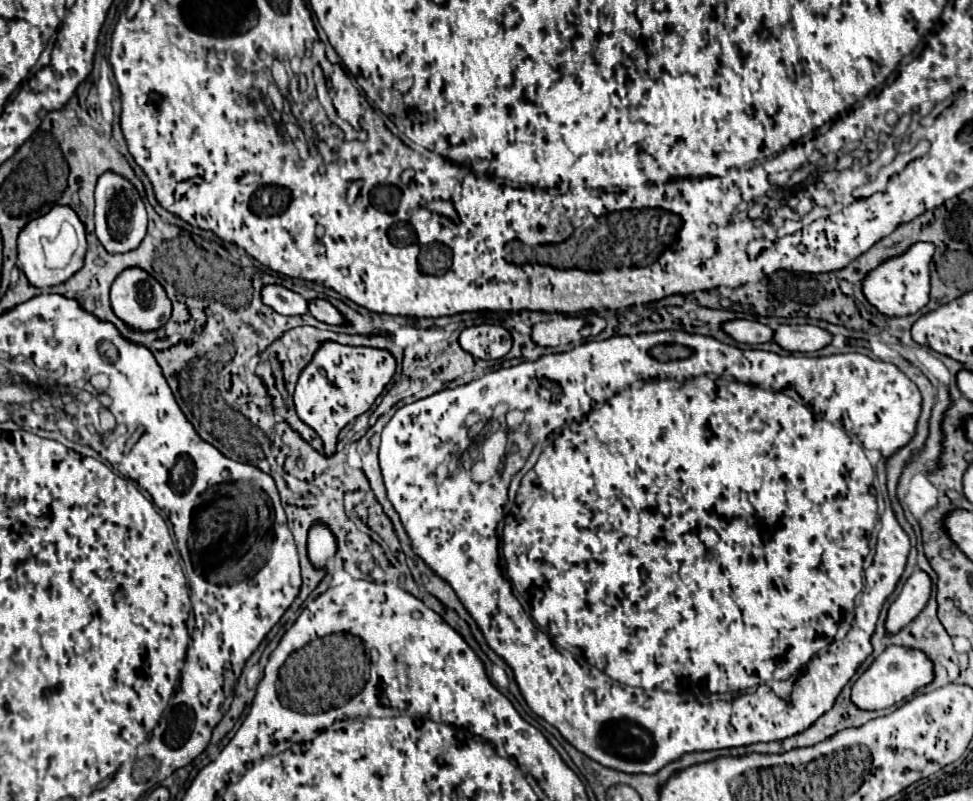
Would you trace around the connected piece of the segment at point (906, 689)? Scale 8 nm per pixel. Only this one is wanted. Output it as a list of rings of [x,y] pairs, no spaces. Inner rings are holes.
[[[889,646],[857,678],[857,682],[851,688],[851,700],[861,710],[883,710],[903,702],[905,698],[915,694],[919,688],[927,686],[931,680],[933,680],[933,664],[921,650]]]

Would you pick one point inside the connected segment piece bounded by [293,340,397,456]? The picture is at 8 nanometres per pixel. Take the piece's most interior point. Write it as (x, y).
(341, 382)

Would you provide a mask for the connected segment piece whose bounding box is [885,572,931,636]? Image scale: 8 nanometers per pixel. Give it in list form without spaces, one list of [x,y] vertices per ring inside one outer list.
[[[911,574],[905,582],[903,590],[899,592],[899,598],[889,606],[887,620],[885,620],[885,632],[887,636],[897,634],[901,628],[905,628],[927,604],[931,594],[931,580],[927,574]]]

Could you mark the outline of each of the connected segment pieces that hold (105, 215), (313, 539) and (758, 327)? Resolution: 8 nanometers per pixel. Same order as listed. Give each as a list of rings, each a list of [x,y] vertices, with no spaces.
[[[103,172],[95,188],[95,232],[107,252],[129,252],[139,246],[147,232],[147,210],[137,188],[117,172]]]
[[[317,522],[307,534],[307,556],[315,568],[327,568],[327,560],[337,552],[337,538],[327,524]]]
[[[727,320],[721,324],[721,330],[741,344],[763,344],[773,340],[773,330],[757,320]]]

